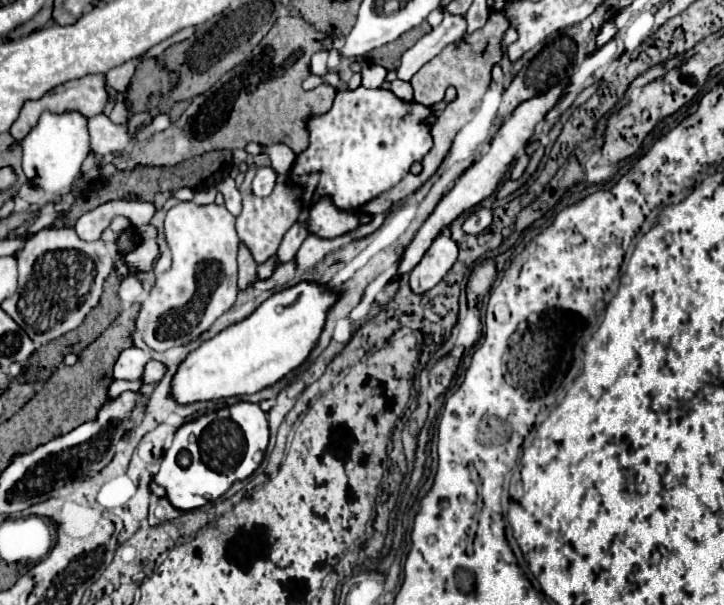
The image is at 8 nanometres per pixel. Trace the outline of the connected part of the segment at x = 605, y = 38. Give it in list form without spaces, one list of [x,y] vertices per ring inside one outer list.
[[[617,14],[613,16],[613,18],[609,18],[609,20],[605,20],[603,22],[603,26],[601,26],[601,30],[599,30],[599,34],[597,34],[597,38],[595,38],[595,48],[599,50],[601,46],[605,46],[613,36],[615,36],[615,32],[617,32]]]

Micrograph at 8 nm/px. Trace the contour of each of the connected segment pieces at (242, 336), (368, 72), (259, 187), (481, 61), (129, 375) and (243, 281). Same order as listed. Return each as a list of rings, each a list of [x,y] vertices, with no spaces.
[[[307,282],[273,294],[251,316],[221,330],[217,336],[191,350],[171,380],[169,396],[177,404],[185,406],[193,402],[255,394],[275,384],[287,372],[305,362],[317,344],[319,332],[325,324],[325,314],[335,300],[337,296],[333,292]]]
[[[365,66],[363,72],[361,72],[361,76],[363,76],[361,78],[361,84],[365,88],[377,88],[377,86],[381,86],[385,82],[387,72],[381,66]]]
[[[263,166],[253,180],[253,194],[269,196],[273,192],[275,180],[277,180],[277,172],[271,166]]]
[[[491,12],[487,24],[479,30],[475,30],[473,34],[465,36],[461,42],[453,42],[449,46],[445,46],[433,60],[429,60],[411,80],[411,86],[413,88],[425,88],[427,94],[433,94],[433,98],[437,98],[437,102],[441,102],[445,98],[445,92],[447,88],[455,88],[457,90],[457,98],[453,102],[449,102],[445,106],[445,110],[441,112],[441,116],[437,118],[437,122],[431,126],[431,138],[433,138],[433,148],[429,150],[429,154],[425,154],[423,158],[423,170],[421,174],[407,174],[399,184],[395,184],[393,188],[385,190],[383,194],[379,194],[377,198],[365,202],[355,214],[359,216],[375,216],[375,214],[387,214],[393,204],[405,200],[409,194],[413,194],[417,188],[421,188],[433,174],[435,170],[439,168],[441,160],[445,158],[447,150],[451,148],[451,142],[455,138],[455,134],[473,118],[473,110],[479,108],[481,100],[483,100],[483,94],[491,82],[491,66],[495,62],[501,60],[501,48],[499,48],[499,42],[501,42],[501,36],[503,32],[509,28],[509,22],[505,20],[505,14],[503,12]]]
[[[125,348],[117,362],[115,362],[115,370],[113,370],[113,376],[117,380],[131,380],[131,382],[137,382],[143,374],[143,366],[147,364],[149,360],[149,354],[141,348]]]
[[[241,242],[239,244],[239,290],[245,290],[249,286],[253,286],[259,276],[257,276],[257,262],[253,262],[253,254],[249,254],[249,248]]]

